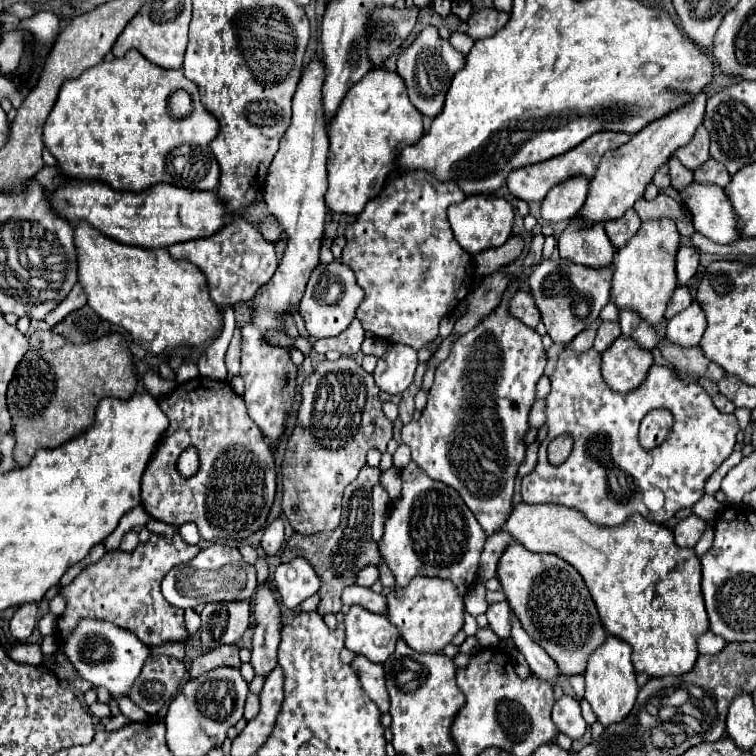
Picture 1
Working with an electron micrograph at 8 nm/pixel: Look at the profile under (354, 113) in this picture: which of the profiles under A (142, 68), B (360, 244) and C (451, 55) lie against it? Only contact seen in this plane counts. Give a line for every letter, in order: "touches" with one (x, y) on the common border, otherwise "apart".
A: apart
B: touches (378, 193)
C: touches (407, 94)

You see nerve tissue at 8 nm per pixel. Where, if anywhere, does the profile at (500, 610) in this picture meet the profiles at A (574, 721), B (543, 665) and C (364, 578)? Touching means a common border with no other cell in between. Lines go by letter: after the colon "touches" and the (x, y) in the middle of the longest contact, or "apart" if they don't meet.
A: apart
B: touches (509, 624)
C: apart

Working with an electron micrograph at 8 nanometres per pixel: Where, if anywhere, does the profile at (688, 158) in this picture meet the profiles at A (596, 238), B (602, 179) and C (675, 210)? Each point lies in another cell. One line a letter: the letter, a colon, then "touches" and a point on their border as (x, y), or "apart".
A: apart
B: touches (688, 141)
C: apart

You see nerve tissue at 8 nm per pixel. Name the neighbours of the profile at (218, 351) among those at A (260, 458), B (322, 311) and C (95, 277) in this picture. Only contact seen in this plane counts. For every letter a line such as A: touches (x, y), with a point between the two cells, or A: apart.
A: touches (213, 378)
B: apart
C: touches (215, 336)

